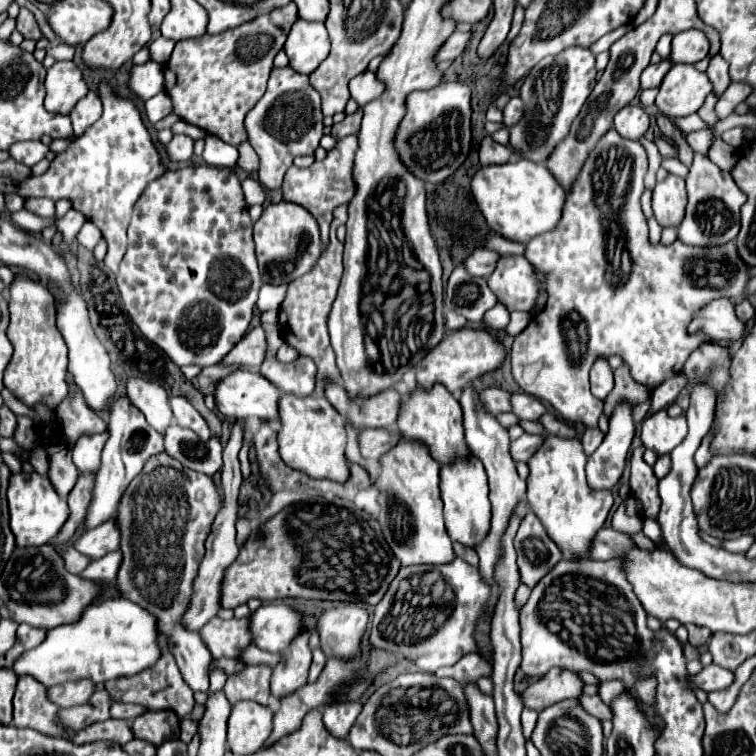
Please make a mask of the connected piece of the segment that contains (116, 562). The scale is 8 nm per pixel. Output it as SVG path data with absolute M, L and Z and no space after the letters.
M110 552L104 558L90 562L90 566L86 566L86 570L82 572L80 578L92 580L96 584L110 584L110 582L116 580L116 574L118 574L118 568L120 568L120 560L122 560L120 552Z

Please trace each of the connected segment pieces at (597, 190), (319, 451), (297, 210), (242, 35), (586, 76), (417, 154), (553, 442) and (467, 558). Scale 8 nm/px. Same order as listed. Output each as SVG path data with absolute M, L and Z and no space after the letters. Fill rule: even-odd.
M610 128L578 172L578 178L568 192L558 228L540 234L526 244L524 256L532 266L546 274L546 290L550 296L544 312L532 316L528 328L514 338L512 376L526 394L548 402L568 422L582 422L586 426L598 424L604 406L598 406L598 398L592 396L588 382L588 372L598 358L620 356L636 382L656 388L664 380L680 374L686 358L698 346L712 342L702 332L688 332L694 312L718 298L740 302L746 296L750 268L742 262L736 242L702 248L686 246L676 238L670 246L650 244L646 218L640 210L646 172L648 158L644 146L636 140L620 138L618 132Z
M282 394L280 398L280 422L282 428L278 432L280 456L282 460L310 478L328 478L334 482L346 482L350 476L348 462L344 456L346 448L346 420L336 412L336 408L324 398L316 396L294 396Z
M294 202L268 204L260 220L254 224L254 242L256 242L258 268L262 280L268 284L288 284L304 276L314 268L316 260L322 254L318 224L314 222L312 214L306 208Z
M290 2L238 28L220 32L218 36L204 34L202 38L176 42L164 70L164 88L174 102L172 112L232 146L244 142L248 138L244 116L264 96L272 60L282 50L286 36L296 20L298 8L294 2Z
M572 46L562 50L556 56L544 58L530 70L520 86L520 98L524 102L524 116L520 122L508 128L510 140L508 148L518 156L534 162L546 162L546 158L554 152L556 144L562 142L562 136L570 132L574 118L590 96L596 82L596 66L594 54L588 48Z
M442 82L432 90L424 92L412 92L406 102L406 116L398 128L396 134L396 148L402 158L402 162L408 166L408 170L418 176L424 182L444 182L468 156L470 144L472 144L472 106L470 106L472 92L466 84L460 82Z
M546 434L540 450L530 458L530 476L528 476L528 506L542 522L546 534L560 546L564 556L574 560L588 560L590 542L594 534L604 526L606 516L614 504L612 492L594 492L588 486L584 466L586 454L580 440L560 438Z
M454 544L454 550L456 550L456 556L460 556L464 562L468 562L470 566L474 566L474 568L478 568L478 554L472 550L472 548L466 548L466 546L462 546L462 544Z

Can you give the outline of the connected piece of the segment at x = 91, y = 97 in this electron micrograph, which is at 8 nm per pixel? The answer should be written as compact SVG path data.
M88 90L86 98L82 98L82 102L78 102L78 106L74 106L74 110L70 112L74 134L80 136L100 116L102 116L102 102L98 98L98 92L96 90Z

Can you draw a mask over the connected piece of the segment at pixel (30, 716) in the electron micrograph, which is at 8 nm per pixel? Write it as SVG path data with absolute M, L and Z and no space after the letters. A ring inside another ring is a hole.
M20 676L14 694L14 726L40 730L46 736L72 738L74 734L58 724L58 704L50 702L48 688L32 676Z

